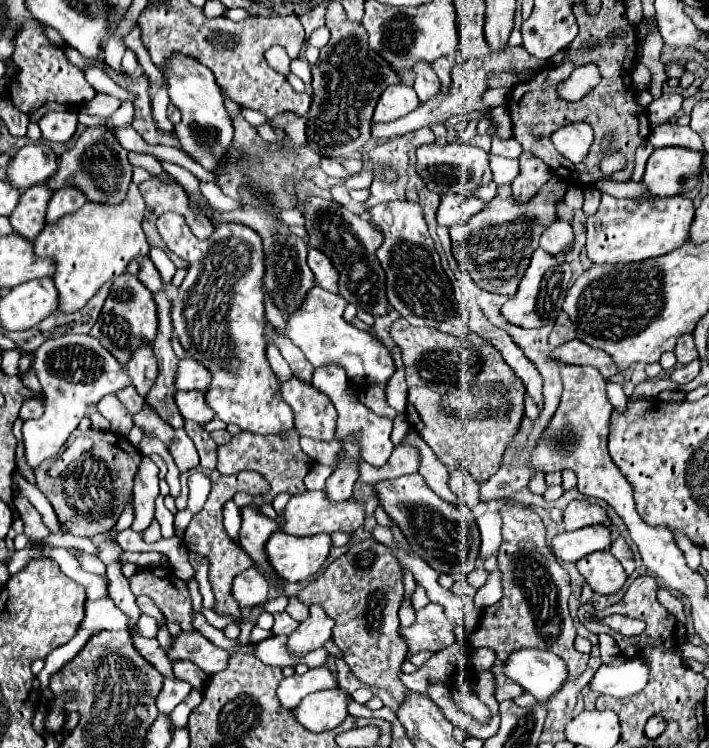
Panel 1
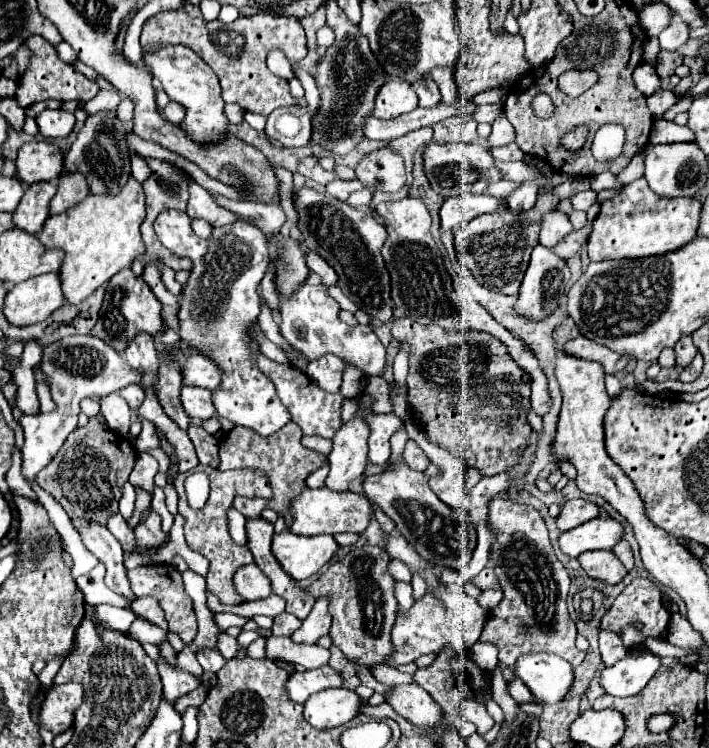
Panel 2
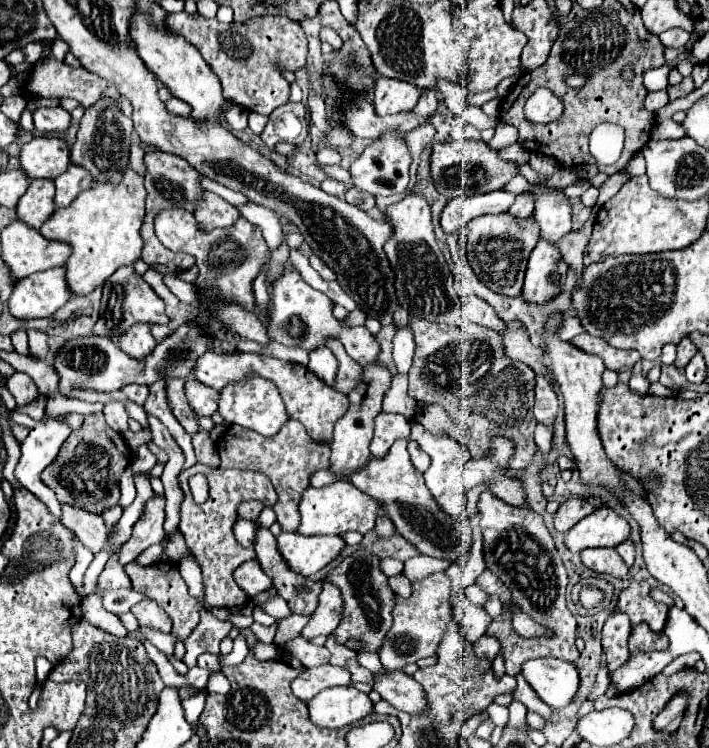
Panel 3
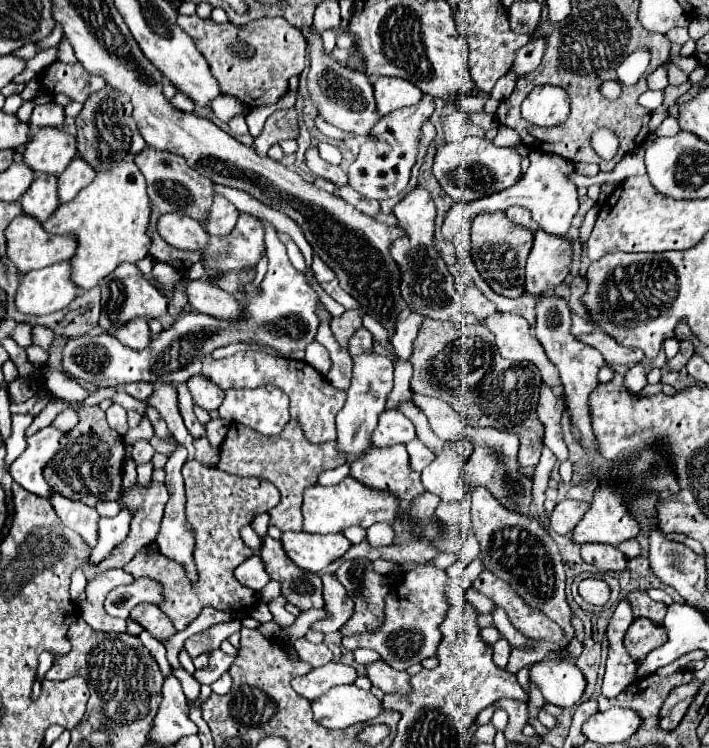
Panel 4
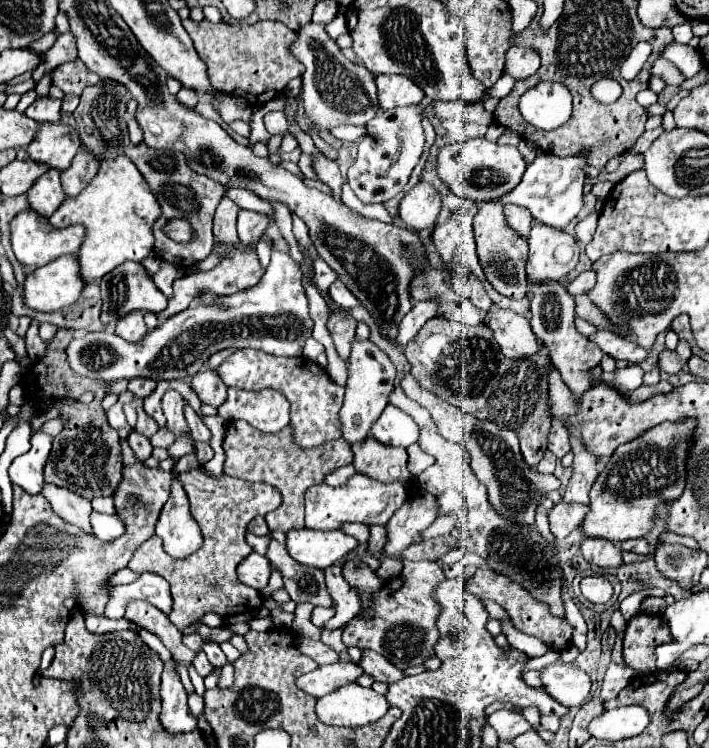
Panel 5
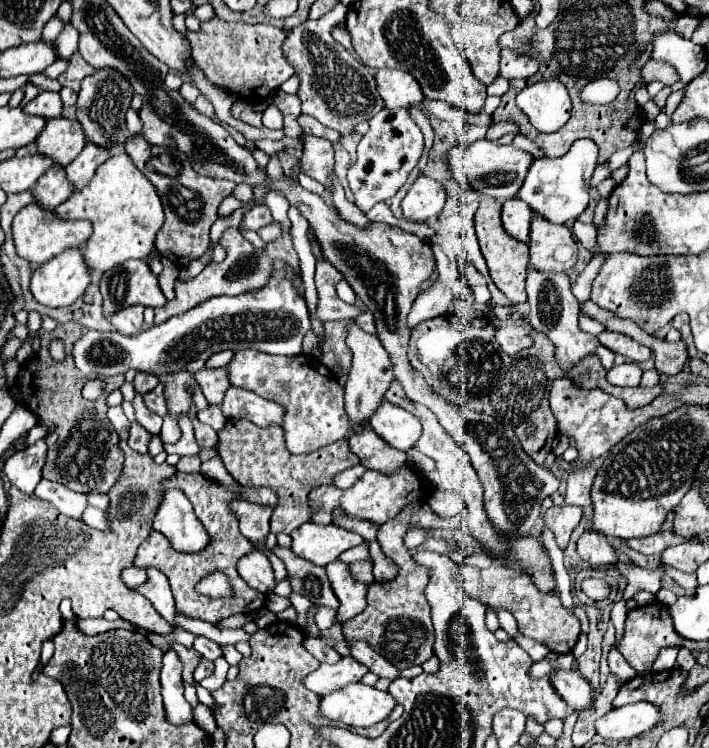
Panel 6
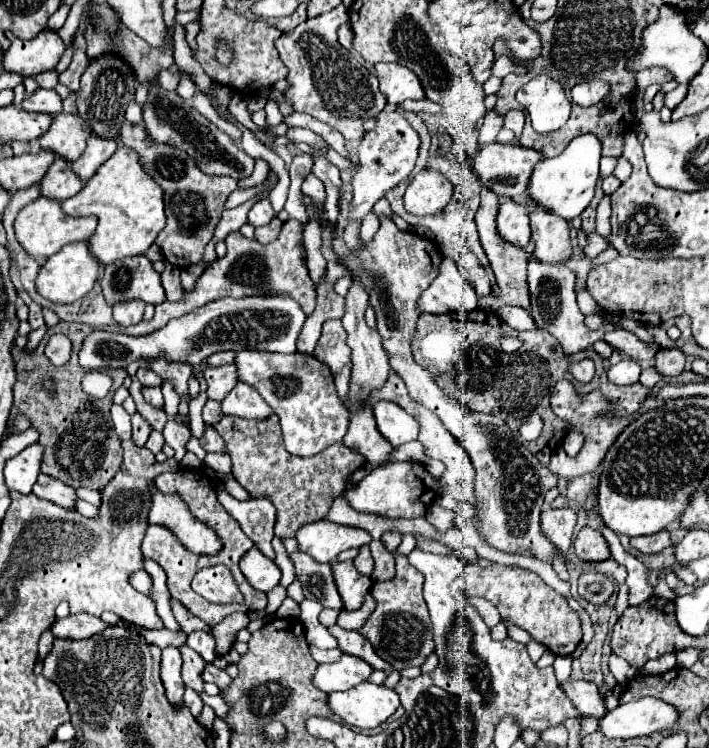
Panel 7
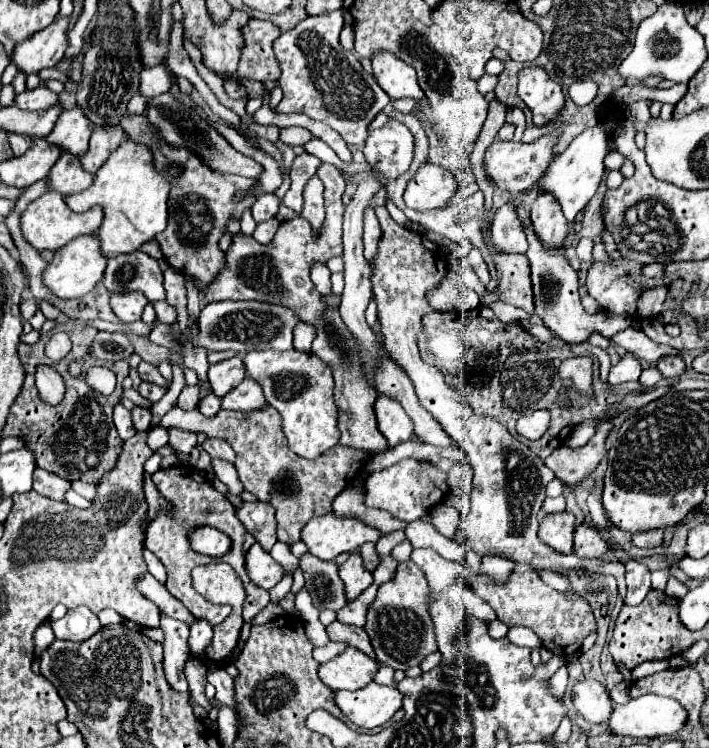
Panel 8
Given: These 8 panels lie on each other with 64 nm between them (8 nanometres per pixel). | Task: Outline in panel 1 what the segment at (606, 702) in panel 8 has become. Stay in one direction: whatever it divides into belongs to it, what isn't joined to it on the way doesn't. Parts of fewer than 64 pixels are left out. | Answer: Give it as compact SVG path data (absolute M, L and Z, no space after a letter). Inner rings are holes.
M522 648L504 662L506 676L530 692L538 702L548 702L558 694L568 678L566 662L548 650Z

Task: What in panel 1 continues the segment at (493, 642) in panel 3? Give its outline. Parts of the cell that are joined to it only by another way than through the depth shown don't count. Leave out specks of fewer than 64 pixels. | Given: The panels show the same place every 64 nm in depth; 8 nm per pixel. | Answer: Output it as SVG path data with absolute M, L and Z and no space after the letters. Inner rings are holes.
M472 648L470 664L474 666L474 670L476 670L476 672L492 670L494 660L496 660L496 652L494 652L492 648Z

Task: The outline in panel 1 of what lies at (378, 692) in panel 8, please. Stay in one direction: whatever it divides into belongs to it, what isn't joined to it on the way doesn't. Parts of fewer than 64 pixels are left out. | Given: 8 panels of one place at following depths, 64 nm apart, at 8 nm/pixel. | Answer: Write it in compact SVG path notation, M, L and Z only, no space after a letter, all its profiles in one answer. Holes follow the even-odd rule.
M342 688L322 690L306 696L302 704L294 708L300 724L312 732L332 730L342 724L348 716L348 694Z

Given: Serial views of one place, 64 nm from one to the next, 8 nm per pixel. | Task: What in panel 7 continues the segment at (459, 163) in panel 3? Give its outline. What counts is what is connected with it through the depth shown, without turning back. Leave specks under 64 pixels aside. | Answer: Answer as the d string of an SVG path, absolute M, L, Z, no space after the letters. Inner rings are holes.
M492 142L492 144L484 144L474 158L468 160L468 164L472 166L472 170L476 172L476 176L480 178L480 182L488 188L492 188L492 192L500 194L500 196L520 196L526 192L528 182L532 178L532 172L536 168L536 164L544 160L544 154L540 150L534 148L524 148L524 146L516 146L516 144L500 144L500 142Z

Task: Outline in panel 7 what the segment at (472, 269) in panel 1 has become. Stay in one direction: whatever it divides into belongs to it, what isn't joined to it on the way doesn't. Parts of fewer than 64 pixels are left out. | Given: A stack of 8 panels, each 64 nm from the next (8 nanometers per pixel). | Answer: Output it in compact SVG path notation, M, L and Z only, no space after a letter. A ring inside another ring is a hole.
M482 188L482 202L480 208L476 212L476 226L478 226L478 234L480 234L480 242L482 248L490 260L490 266L494 270L496 276L496 284L500 288L498 294L490 294L480 298L478 306L486 312L494 312L500 306L520 306L520 308L530 308L530 292L528 292L528 282L526 282L526 266L528 266L528 254L520 248L512 248L512 244L504 244L504 240L500 240L496 236L496 212L498 212L498 196L490 190L490 188Z

